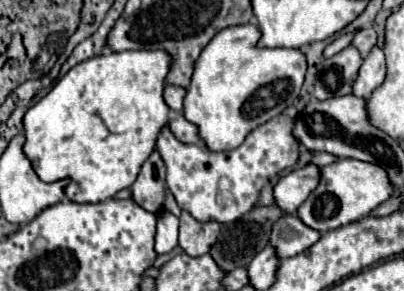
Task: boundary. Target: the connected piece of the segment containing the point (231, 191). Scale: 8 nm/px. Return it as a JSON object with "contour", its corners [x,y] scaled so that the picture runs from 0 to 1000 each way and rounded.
{"contour":[[[708,388],[658,416],[653,430],[634,436],[609,485],[574,519],[505,519],[505,505],[490,498],[460,498],[446,491],[416,436],[401,443],[386,512],[401,533],[401,553],[416,581],[416,649],[436,677],[436,698],[446,718],[465,725],[485,759],[515,766],[574,766],[594,753],[594,739],[609,739],[639,704],[649,643],[683,601],[693,601],[703,581],[718,581],[738,560],[743,540],[743,485],[733,464],[723,464],[728,409]]]}

